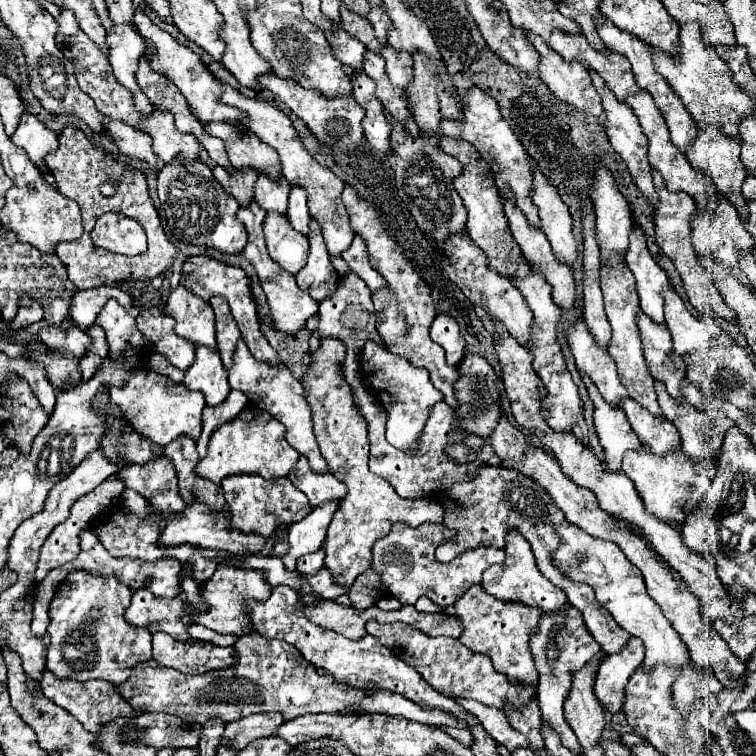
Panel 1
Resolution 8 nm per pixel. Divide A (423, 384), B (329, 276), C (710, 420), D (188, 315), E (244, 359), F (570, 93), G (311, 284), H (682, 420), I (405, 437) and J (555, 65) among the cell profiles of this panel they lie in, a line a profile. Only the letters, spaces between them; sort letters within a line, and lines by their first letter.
A I
B G
C H
D
E
F J

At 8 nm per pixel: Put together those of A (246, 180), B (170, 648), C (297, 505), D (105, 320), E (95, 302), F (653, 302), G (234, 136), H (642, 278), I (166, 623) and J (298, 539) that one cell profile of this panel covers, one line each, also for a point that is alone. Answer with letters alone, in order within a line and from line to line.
A
B
C
D
E
F H
G
I
J

